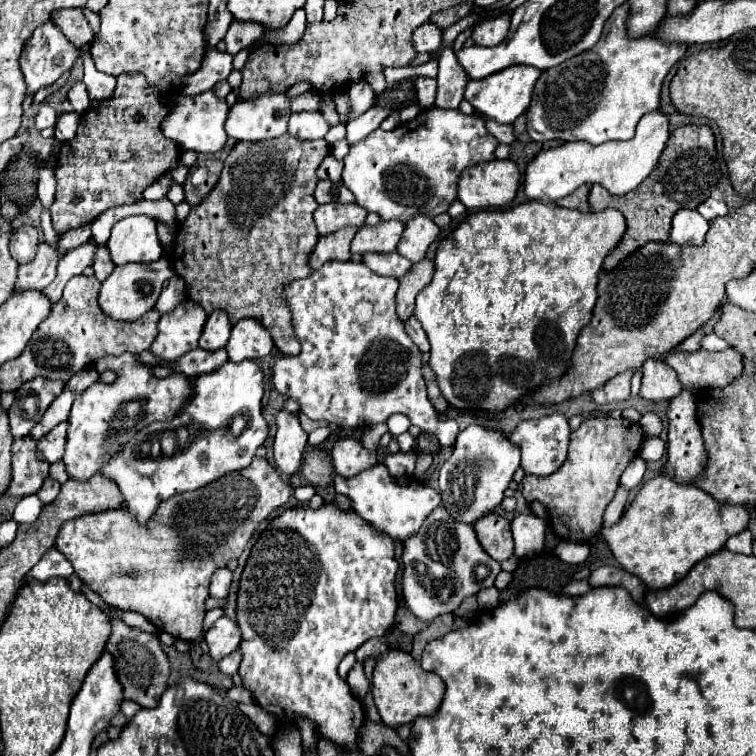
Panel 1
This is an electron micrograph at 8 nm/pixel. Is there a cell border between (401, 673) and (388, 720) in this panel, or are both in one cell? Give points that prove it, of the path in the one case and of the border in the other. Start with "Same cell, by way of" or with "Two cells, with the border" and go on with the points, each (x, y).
Same cell, by way of (382, 708)

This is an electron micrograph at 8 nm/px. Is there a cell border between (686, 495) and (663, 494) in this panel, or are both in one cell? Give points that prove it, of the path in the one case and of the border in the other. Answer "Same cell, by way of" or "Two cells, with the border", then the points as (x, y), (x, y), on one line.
Same cell, by way of (665, 499)

